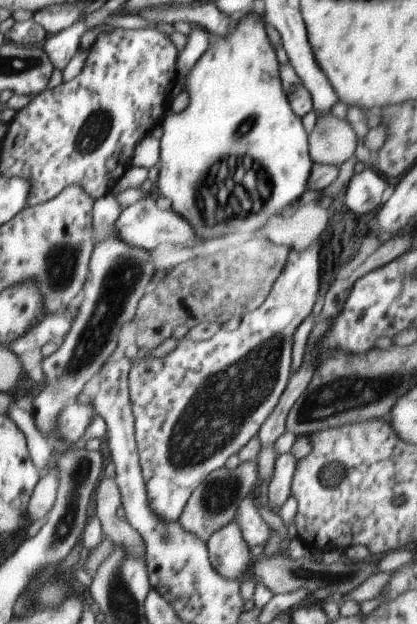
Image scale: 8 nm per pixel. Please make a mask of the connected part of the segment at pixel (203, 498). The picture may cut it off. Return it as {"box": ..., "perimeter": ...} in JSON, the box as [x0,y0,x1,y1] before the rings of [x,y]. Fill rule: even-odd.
{"box":[177,461,258,544],"perimeter":[[[256,461],[240,463],[234,470],[227,470],[222,467],[217,471],[210,472],[204,482],[190,495],[188,506],[185,507],[177,520],[182,528],[192,532],[194,538],[198,538],[198,540],[207,544],[212,534],[218,532],[224,526],[228,526],[230,522],[234,522],[238,506],[246,496],[252,494],[251,490],[258,481],[258,466],[256,463]]]}

